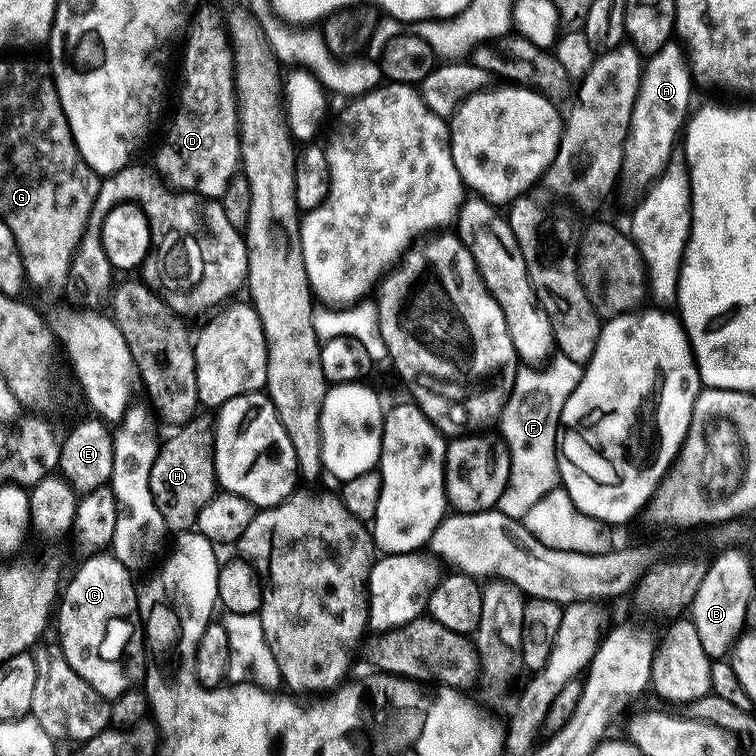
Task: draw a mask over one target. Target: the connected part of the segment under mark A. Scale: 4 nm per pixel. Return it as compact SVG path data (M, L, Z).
M679 43L664 44L662 50L647 57L644 77L640 80L638 98L628 127L628 137L624 143L623 183L644 190L664 173L668 159L677 151L678 137L683 133L693 107L692 84L694 77L688 63L688 54Z

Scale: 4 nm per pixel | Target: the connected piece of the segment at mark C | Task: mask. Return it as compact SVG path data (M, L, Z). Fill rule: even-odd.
M97 554L79 561L80 569L72 581L67 581L62 595L58 600L58 615L54 624L60 627L58 647L64 652L64 657L98 694L111 702L122 694L137 687L144 676L144 652L146 653L146 637L140 615L140 598L137 581L132 581L133 569L122 566L118 558L111 554Z

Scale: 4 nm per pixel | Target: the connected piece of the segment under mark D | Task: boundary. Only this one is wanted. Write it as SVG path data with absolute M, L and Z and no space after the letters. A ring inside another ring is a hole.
M197 7L183 40L180 97L176 100L172 125L156 152L154 168L173 189L181 193L195 194L201 198L220 198L242 168L234 71L236 62L225 13L220 13L216 8Z

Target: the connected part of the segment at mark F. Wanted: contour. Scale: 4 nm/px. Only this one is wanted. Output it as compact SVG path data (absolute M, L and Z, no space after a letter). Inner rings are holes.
M559 354L551 359L549 366L550 370L532 366L517 369L515 382L509 392L509 401L514 402L514 410L511 409L500 420L500 434L511 454L511 470L496 508L509 520L522 520L531 507L559 483L558 434L562 432L562 410L581 381L583 367Z

